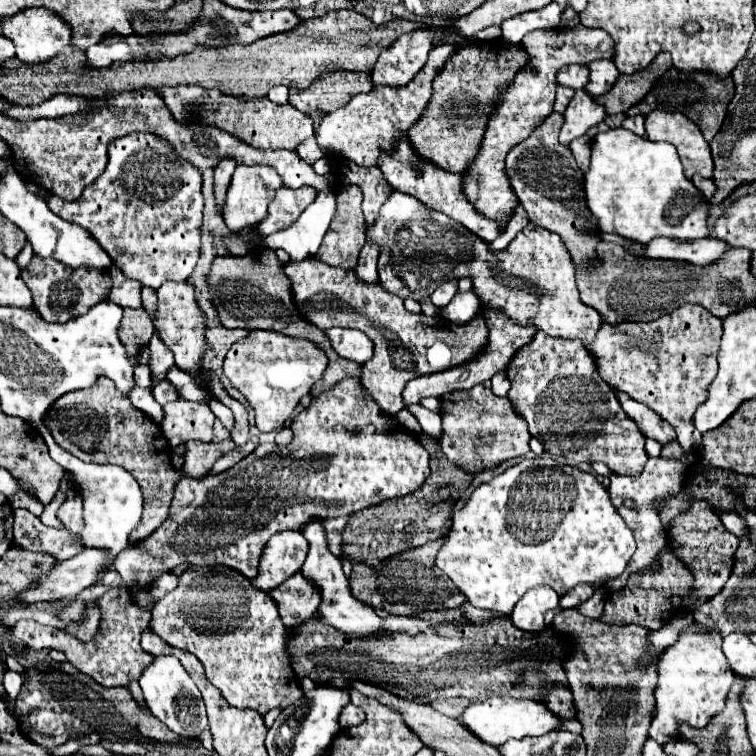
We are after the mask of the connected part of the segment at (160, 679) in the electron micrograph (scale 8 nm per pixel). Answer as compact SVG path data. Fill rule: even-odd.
M174 656L154 658L154 664L148 666L144 670L144 676L140 678L140 688L144 690L144 700L150 712L158 720L162 720L172 732L190 740L198 740L198 736L208 728L206 708L204 708L200 690L196 688L188 672L184 672L180 660L176 660Z

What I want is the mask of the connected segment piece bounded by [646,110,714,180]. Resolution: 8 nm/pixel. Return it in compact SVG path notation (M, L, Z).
M652 110L646 116L646 134L648 140L664 140L676 146L688 180L696 172L704 178L712 178L714 162L710 144L704 140L700 128L696 128L696 124L692 124L684 114Z

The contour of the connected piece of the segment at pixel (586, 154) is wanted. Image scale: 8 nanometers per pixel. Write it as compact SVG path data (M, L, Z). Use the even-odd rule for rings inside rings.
M582 136L582 138L572 140L570 142L570 150L572 150L574 160L578 162L578 168L582 172L586 172L588 166L590 166L590 138L588 136Z

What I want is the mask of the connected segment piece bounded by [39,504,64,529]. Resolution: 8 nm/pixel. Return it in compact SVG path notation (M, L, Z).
M52 504L44 508L43 513L39 516L43 524L56 529L62 529L62 523L56 518L56 510L52 510Z

